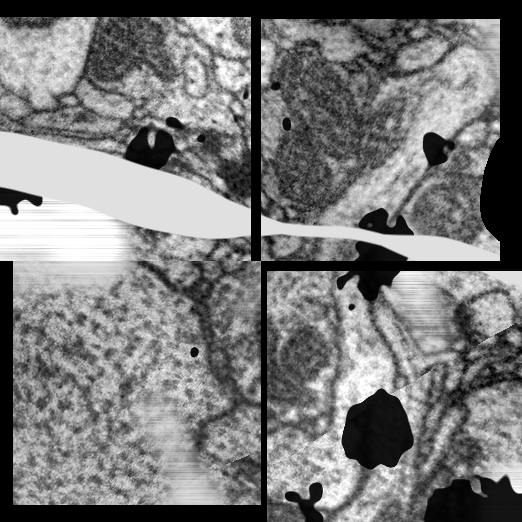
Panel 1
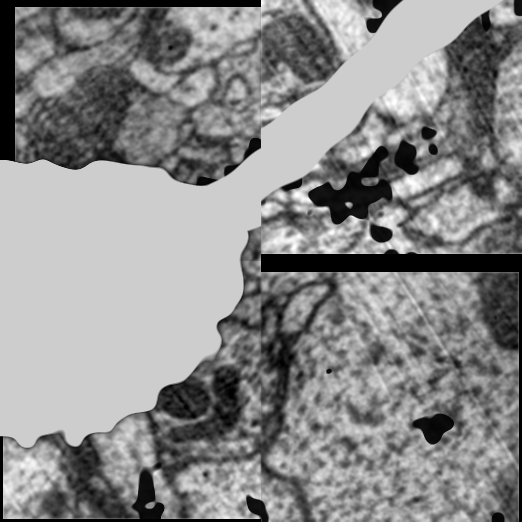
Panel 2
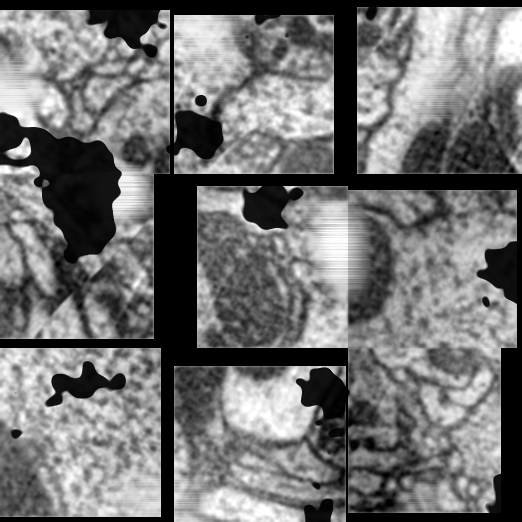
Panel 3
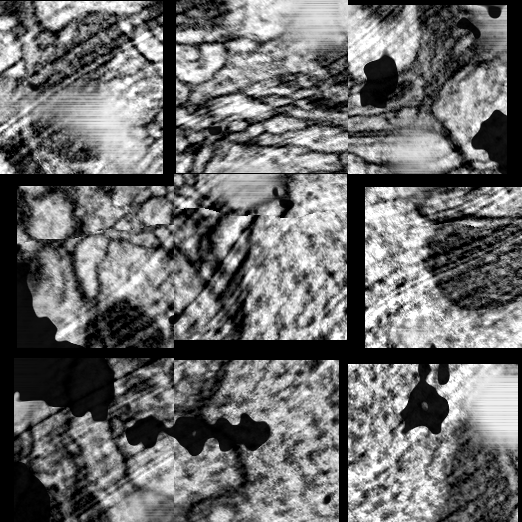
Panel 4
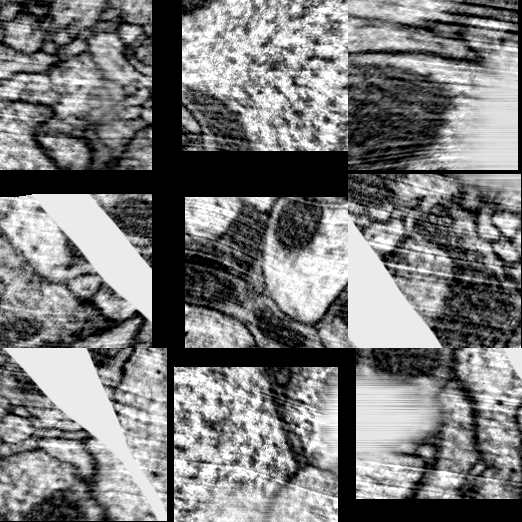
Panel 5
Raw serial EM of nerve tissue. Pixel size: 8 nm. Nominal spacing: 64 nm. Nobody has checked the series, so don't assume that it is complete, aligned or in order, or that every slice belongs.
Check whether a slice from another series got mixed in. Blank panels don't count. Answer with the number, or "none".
none

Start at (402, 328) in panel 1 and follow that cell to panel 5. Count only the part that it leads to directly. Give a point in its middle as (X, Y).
(69, 450)

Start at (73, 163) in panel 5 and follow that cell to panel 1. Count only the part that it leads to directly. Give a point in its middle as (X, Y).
(182, 271)

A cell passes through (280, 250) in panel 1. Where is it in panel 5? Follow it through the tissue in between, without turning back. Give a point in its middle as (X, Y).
(14, 430)

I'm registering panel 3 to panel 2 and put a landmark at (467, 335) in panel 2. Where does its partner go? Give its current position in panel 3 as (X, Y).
(412, 305)

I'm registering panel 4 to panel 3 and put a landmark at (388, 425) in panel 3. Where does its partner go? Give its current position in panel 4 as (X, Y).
(261, 87)

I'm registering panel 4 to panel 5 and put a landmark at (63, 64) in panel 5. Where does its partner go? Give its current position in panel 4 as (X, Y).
(240, 144)

